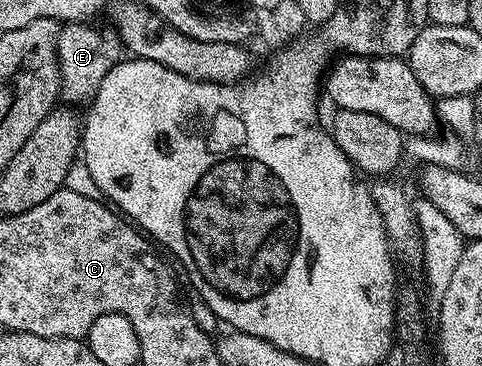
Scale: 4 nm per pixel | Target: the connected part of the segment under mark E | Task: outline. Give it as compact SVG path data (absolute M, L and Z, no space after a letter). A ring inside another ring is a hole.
M93 22L84 23L67 23L59 26L58 44L56 45L56 53L58 54L58 68L60 69L60 77L62 78L62 90L60 92L63 100L67 99L67 104L78 105L74 103L89 104L93 100L94 95L100 89L100 81L104 81L104 77L108 77L108 73L121 63L124 58L124 48L122 38L118 36L117 30L113 26L110 27L93 27Z

